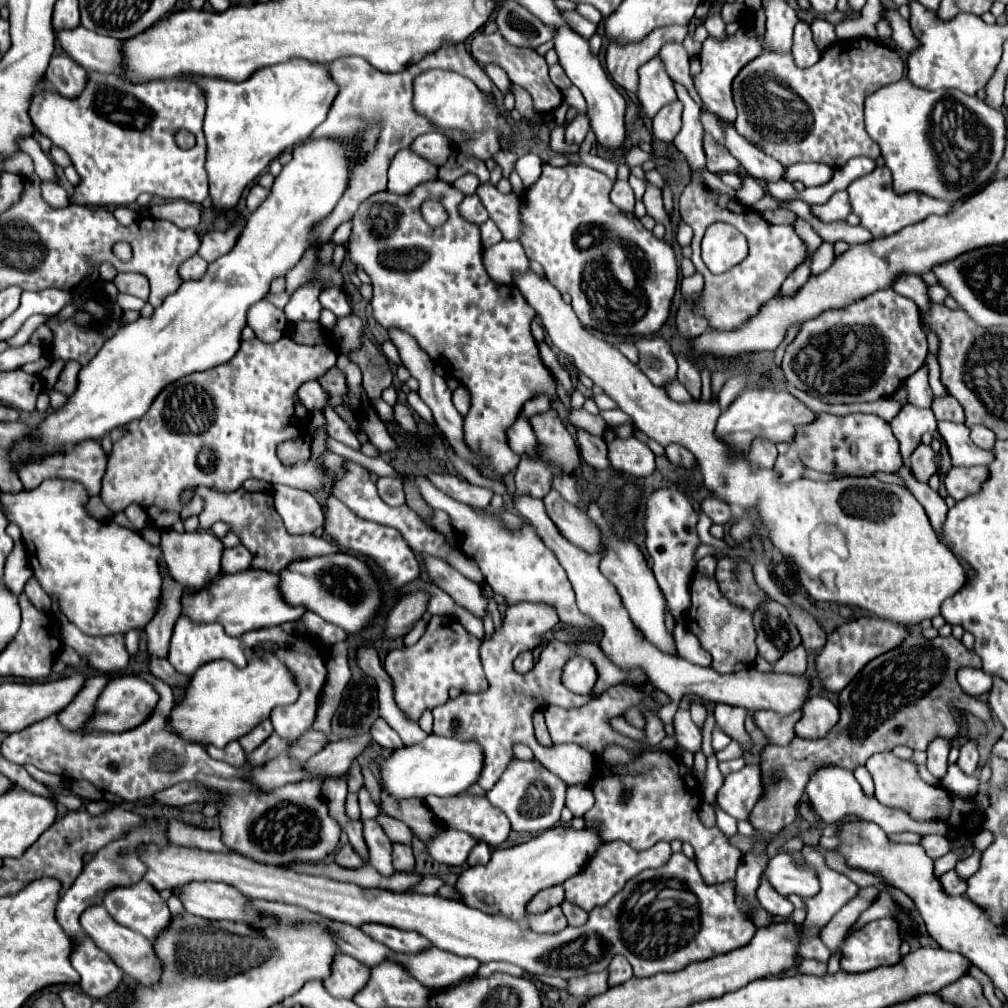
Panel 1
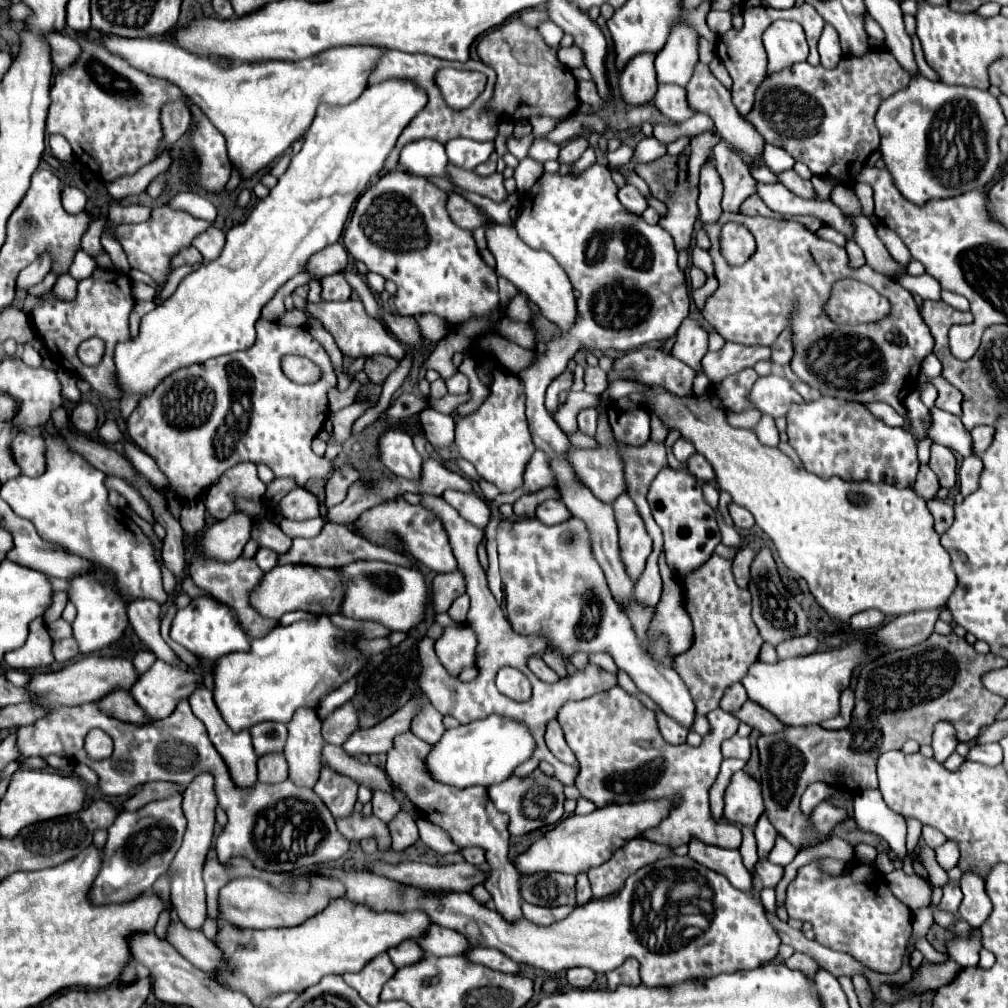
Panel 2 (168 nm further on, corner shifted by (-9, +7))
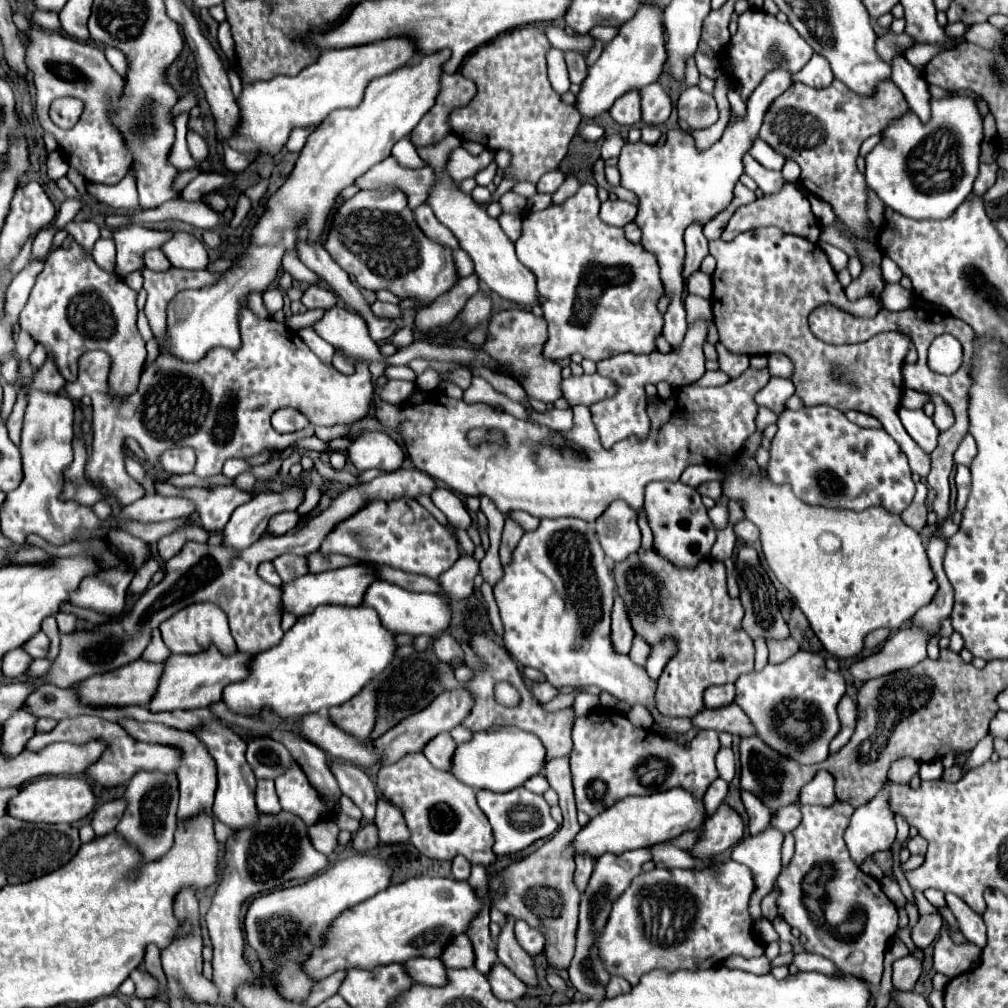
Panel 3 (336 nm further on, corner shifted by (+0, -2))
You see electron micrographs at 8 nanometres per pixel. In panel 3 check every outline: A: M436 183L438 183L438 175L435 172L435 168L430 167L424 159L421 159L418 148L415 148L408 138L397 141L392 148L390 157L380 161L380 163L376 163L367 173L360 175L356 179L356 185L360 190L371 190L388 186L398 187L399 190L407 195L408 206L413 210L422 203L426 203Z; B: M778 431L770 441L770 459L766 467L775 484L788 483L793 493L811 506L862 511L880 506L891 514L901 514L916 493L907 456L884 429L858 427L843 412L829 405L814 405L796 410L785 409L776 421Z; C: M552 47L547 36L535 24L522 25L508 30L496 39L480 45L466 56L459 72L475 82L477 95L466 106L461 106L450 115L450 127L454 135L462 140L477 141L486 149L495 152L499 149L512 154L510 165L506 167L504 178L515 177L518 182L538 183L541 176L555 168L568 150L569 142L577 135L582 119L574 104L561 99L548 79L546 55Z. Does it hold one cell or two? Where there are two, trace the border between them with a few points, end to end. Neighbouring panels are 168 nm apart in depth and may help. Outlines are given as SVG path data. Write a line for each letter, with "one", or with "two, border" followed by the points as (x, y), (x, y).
A: two, border (391, 156), (407, 168), (419, 168), (427, 164)
B: one
C: one

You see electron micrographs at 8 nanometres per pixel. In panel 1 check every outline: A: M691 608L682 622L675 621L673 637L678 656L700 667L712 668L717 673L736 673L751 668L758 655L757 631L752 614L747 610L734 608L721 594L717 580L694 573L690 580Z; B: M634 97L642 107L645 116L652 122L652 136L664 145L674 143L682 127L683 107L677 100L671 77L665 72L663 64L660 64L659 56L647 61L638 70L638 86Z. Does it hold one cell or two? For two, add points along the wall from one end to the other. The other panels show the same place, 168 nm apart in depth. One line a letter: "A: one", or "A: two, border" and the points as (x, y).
A: two, border (683, 621), (686, 628), (709, 654), (711, 667)
B: two, border (678, 100), (665, 104), (652, 117), (651, 121)

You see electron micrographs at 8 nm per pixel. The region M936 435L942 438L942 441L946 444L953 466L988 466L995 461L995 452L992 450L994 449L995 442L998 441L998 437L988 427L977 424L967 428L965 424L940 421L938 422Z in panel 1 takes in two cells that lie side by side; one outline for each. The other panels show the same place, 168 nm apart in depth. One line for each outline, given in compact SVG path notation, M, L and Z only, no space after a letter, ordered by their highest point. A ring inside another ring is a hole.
M940 421L936 435L946 444L953 466L988 466L995 461L995 452L981 449L973 443L970 428L965 424Z
M981 424L971 426L970 436L973 443L984 450L993 450L995 442L998 441L996 433L993 433L991 429L984 427Z

